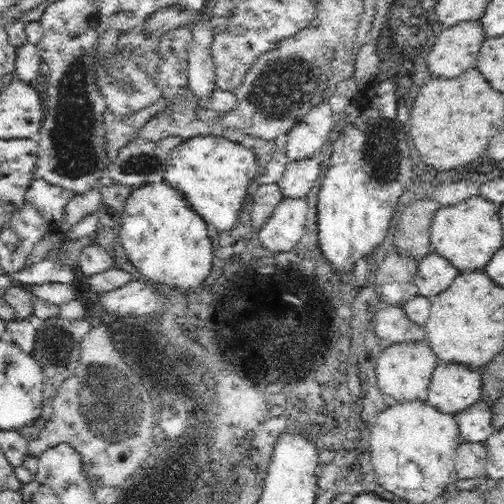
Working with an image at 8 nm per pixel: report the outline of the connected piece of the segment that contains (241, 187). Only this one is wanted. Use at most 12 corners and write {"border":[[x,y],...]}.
{"border":[[196,134],[163,178],[218,232],[228,231],[262,169],[256,152]]}

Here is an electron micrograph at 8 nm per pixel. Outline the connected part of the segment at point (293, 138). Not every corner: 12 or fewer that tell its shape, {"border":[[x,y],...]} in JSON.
{"border":[[322,104],[287,132],[288,163],[319,156],[335,119]]}

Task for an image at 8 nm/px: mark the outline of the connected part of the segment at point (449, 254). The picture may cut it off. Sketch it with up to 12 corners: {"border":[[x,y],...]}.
{"border":[[482,196],[437,209],[432,252],[483,270],[502,247],[500,205]]}

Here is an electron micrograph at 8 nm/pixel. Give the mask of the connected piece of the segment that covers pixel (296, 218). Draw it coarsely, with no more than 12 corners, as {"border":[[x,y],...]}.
{"border":[[282,199],[258,232],[262,248],[290,252],[306,226],[306,199]]}

